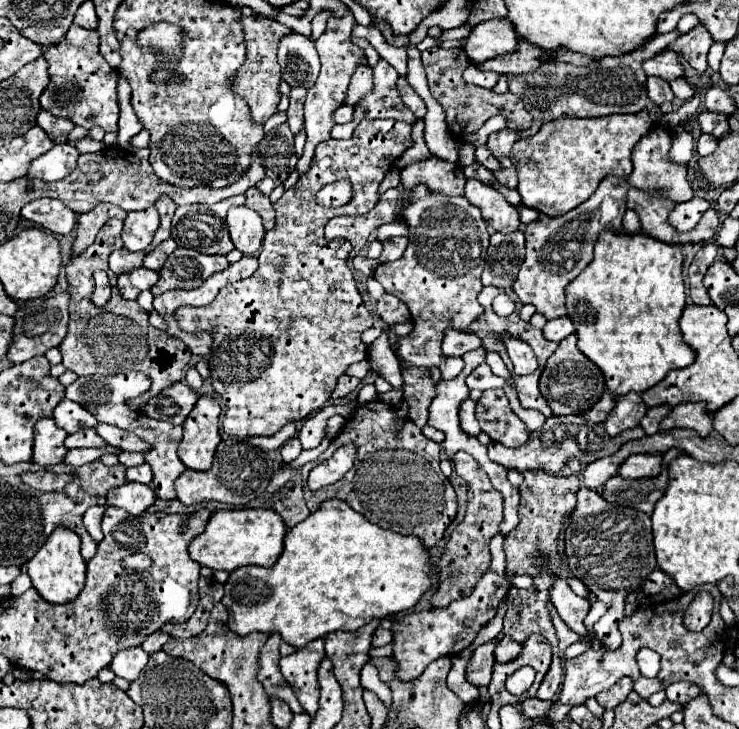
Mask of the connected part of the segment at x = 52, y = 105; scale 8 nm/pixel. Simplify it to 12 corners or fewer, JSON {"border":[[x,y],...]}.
{"border":[[73,24],[43,52],[41,108],[117,132],[119,74]]}

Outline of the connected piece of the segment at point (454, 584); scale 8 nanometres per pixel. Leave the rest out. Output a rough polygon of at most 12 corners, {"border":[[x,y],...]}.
{"border":[[467,452],[467,512],[435,564],[433,608],[467,598],[489,568],[503,498]]}

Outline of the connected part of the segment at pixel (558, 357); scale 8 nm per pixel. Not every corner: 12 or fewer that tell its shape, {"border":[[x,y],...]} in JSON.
{"border":[[567,336],[539,390],[553,414],[583,414],[603,396],[605,376]]}

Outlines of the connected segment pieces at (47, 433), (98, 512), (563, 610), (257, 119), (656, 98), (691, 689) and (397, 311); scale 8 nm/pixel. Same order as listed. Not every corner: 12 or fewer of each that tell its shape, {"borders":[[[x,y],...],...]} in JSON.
{"borders":[[[53,418],[35,424],[33,462],[53,466],[67,454],[67,432]],[[91,506],[83,524],[99,542],[103,538],[101,518],[107,506]],[[559,576],[553,580],[553,604],[571,630],[585,634],[591,608]],[[241,16],[247,60],[233,92],[247,100],[253,124],[279,104],[277,44],[287,26]],[[647,78],[647,96],[661,106],[673,100],[673,90],[663,80]],[[675,682],[665,690],[667,700],[685,706],[701,694],[691,682]],[[391,294],[377,302],[385,324],[411,324],[409,308]]]}

